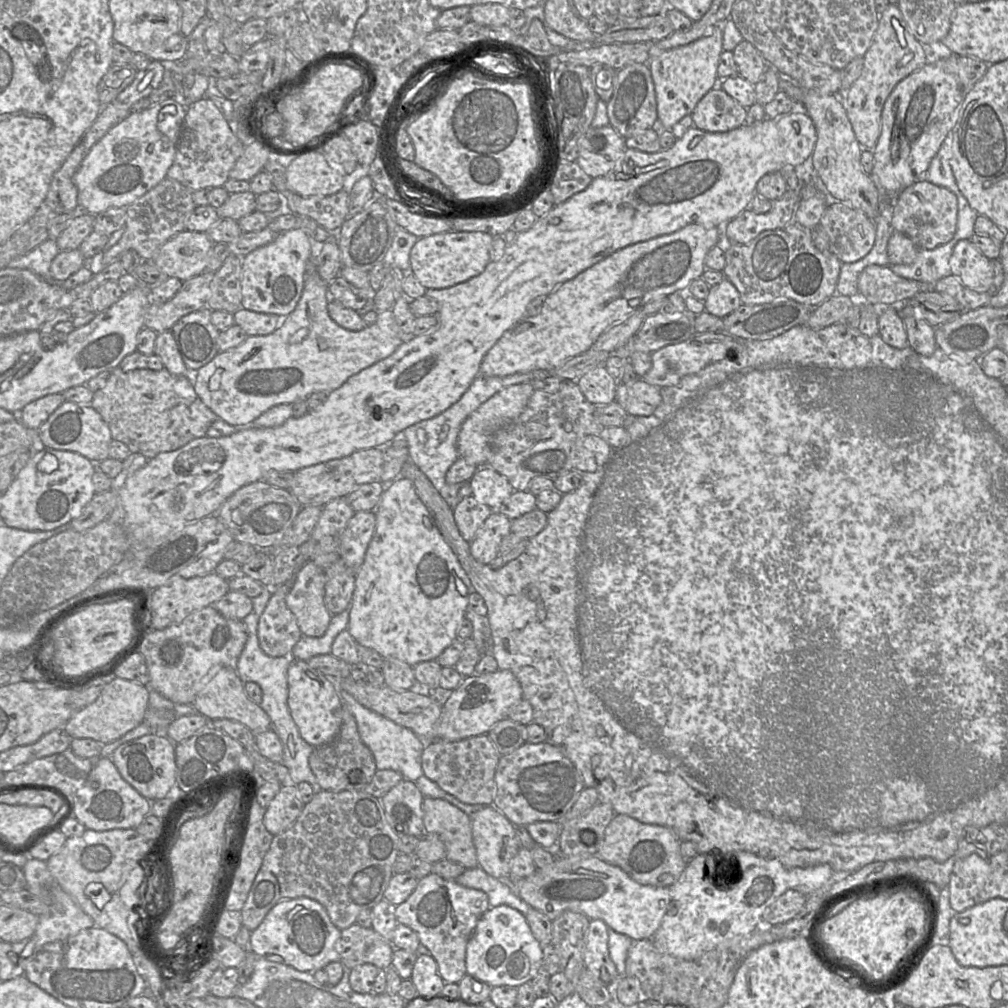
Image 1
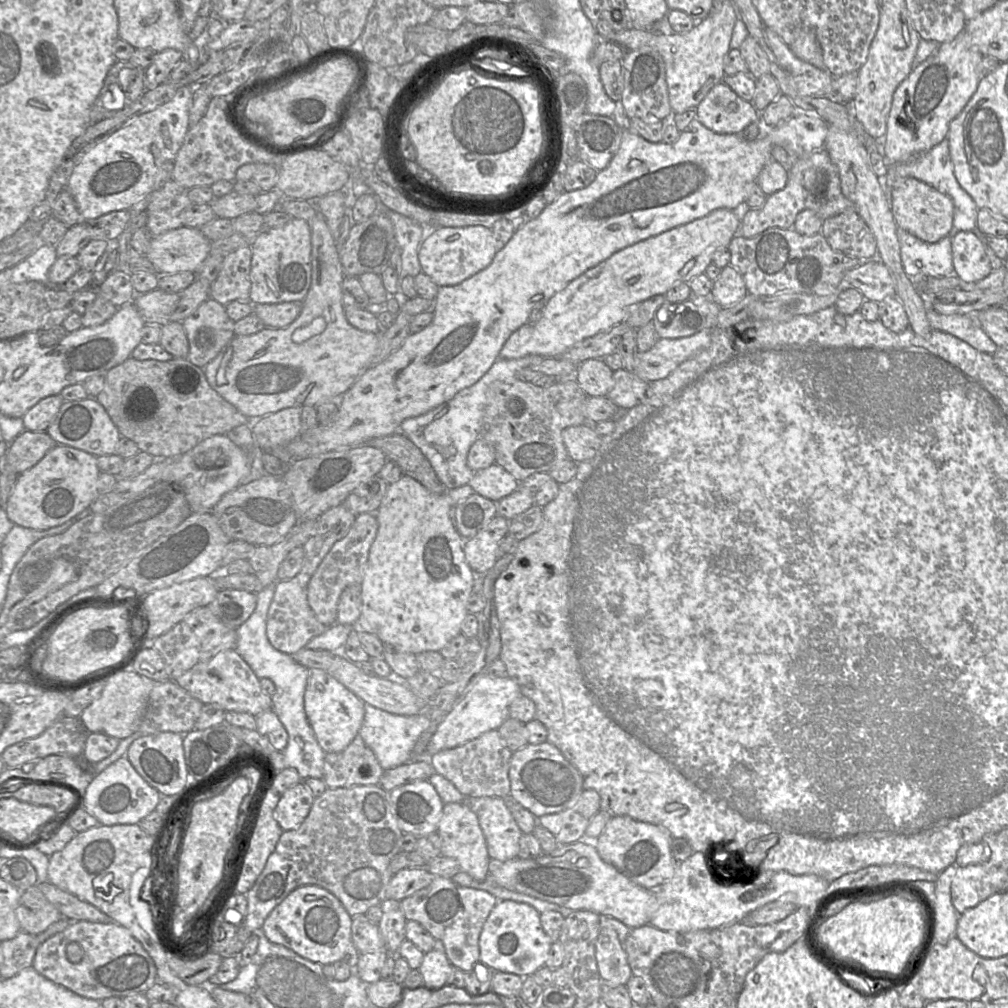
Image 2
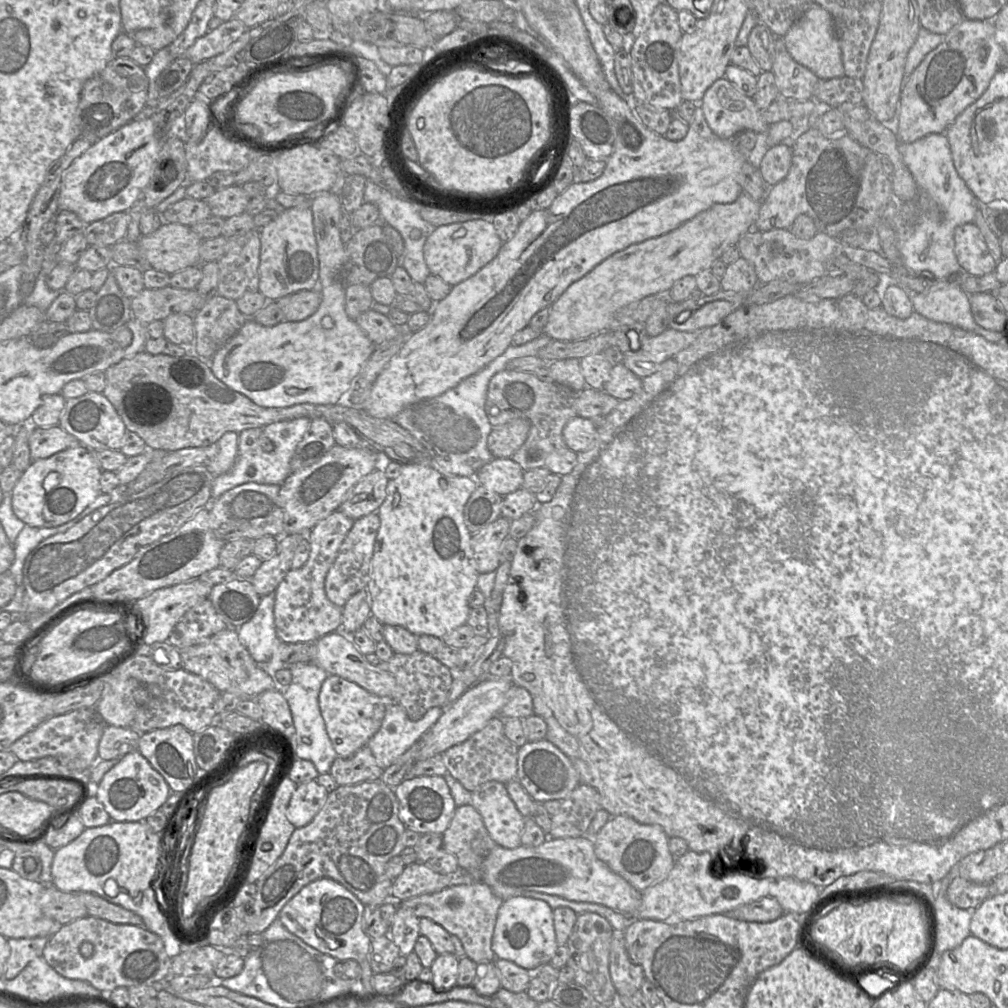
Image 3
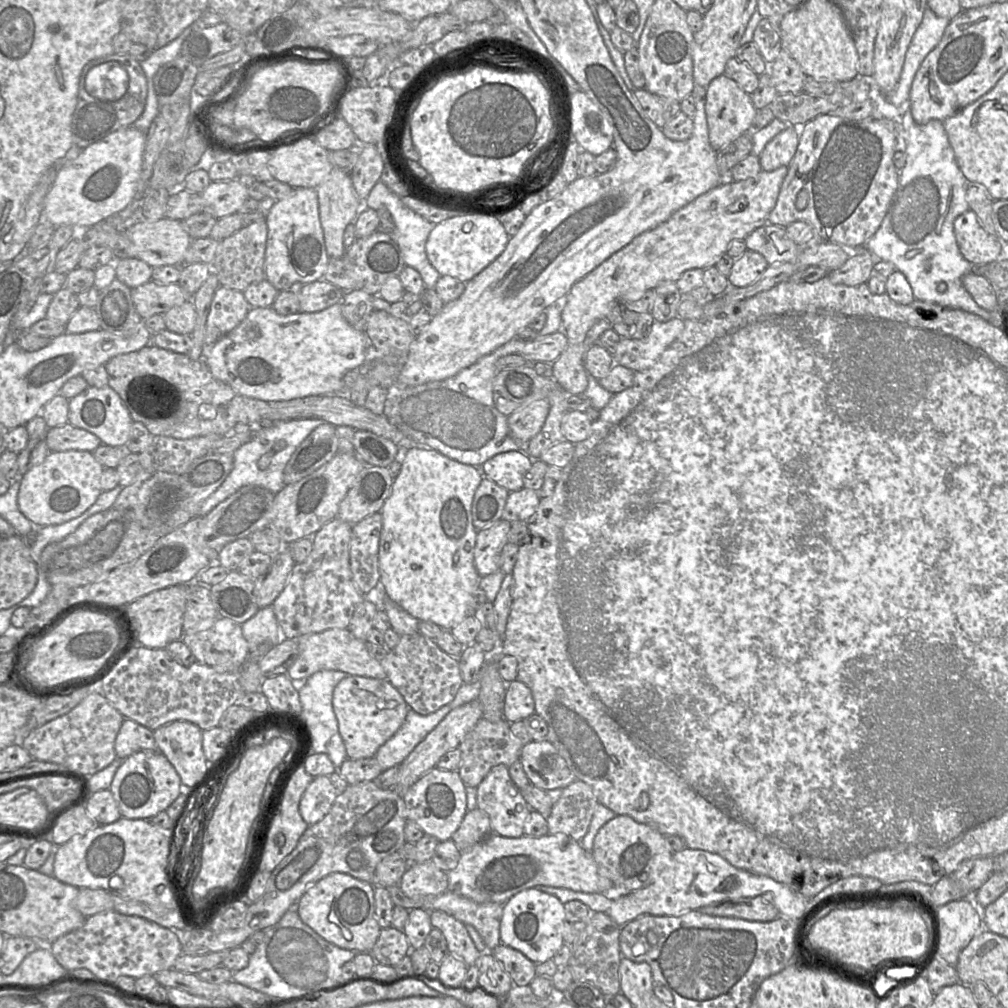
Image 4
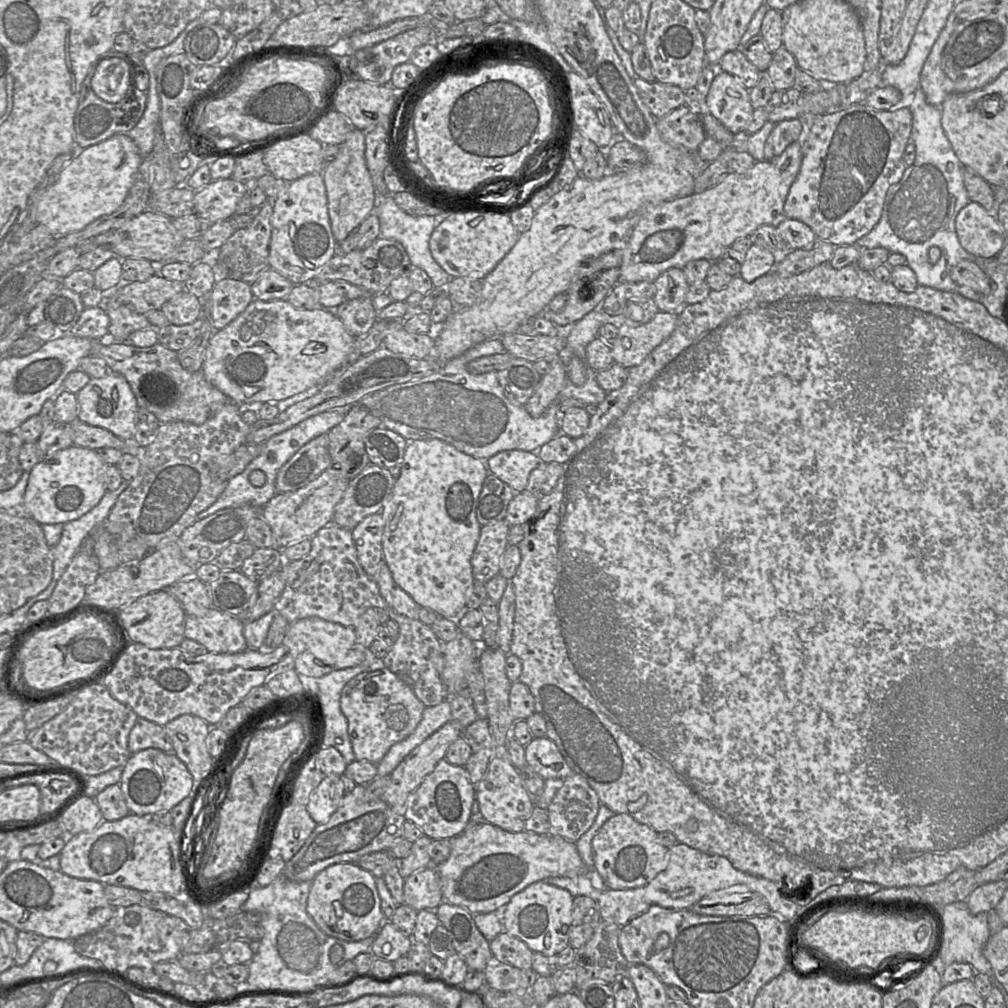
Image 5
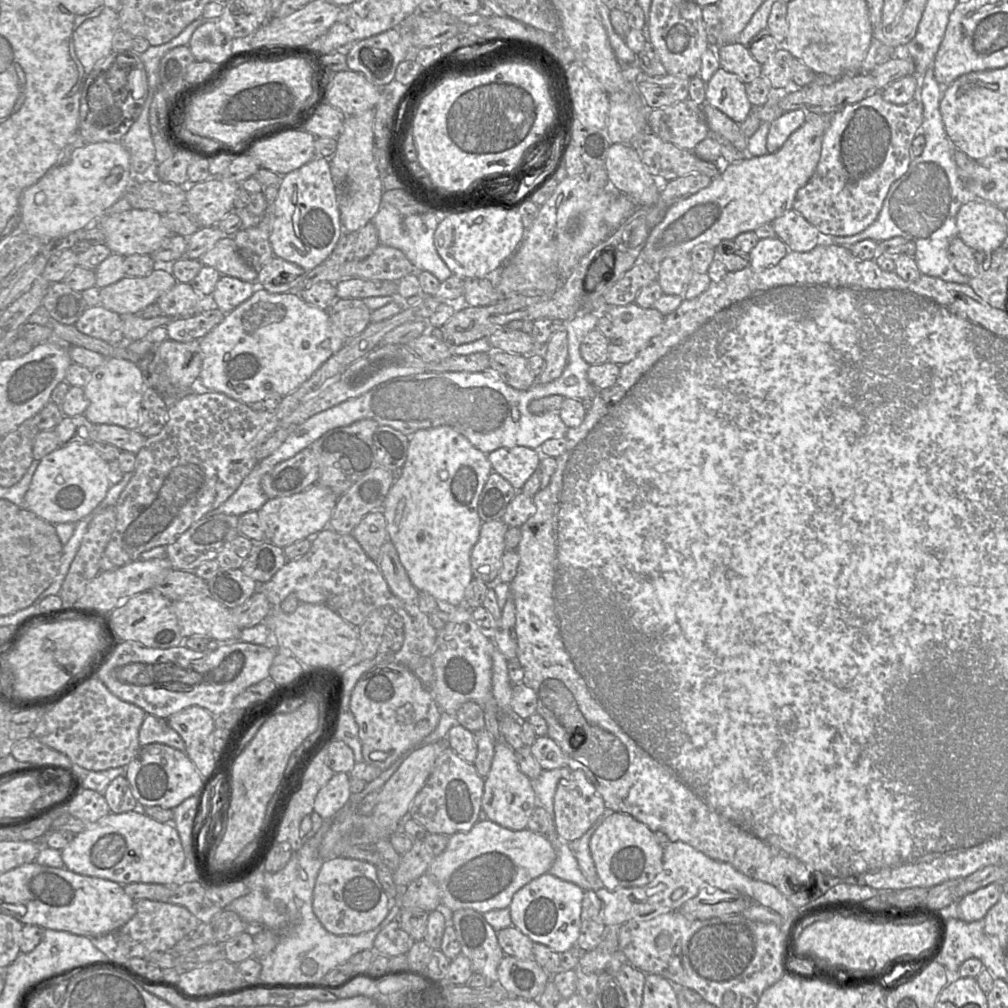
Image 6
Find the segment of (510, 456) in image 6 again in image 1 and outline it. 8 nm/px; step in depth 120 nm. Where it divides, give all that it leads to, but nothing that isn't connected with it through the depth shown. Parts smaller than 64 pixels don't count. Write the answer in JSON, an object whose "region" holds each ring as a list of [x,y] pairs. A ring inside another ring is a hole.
{"region":[[[488,466],[479,467],[468,483],[477,502],[492,510],[515,491],[505,476]]]}

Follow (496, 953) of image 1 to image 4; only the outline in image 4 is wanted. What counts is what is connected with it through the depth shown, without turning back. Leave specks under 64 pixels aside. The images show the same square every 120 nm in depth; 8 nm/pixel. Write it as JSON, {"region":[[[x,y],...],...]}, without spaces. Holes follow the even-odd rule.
{"region":[[[536,888],[523,890],[503,904],[500,941],[523,953],[533,963],[543,963],[552,959],[564,944],[562,936],[564,918],[564,904],[556,896]]]}

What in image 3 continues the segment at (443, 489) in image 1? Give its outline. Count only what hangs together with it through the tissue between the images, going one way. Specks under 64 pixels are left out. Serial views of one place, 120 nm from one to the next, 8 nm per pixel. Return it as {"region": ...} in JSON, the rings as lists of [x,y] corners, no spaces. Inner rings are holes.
{"region":[[[541,335],[523,345],[511,344],[501,355],[479,372],[467,377],[456,387],[430,399],[411,404],[399,412],[393,420],[413,435],[436,462],[436,469],[444,475],[474,477],[484,465],[494,459],[487,446],[487,438],[493,426],[486,414],[488,384],[507,364],[525,356],[537,356],[540,349],[552,339]]]}

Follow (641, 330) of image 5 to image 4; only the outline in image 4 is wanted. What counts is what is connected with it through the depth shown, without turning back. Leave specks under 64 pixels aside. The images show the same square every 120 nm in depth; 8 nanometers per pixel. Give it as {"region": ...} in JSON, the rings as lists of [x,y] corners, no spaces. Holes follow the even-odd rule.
{"region":[[[675,317],[667,322],[655,321],[643,339],[620,338],[614,354],[615,364],[634,372],[649,369],[681,335],[684,327],[684,320]]]}

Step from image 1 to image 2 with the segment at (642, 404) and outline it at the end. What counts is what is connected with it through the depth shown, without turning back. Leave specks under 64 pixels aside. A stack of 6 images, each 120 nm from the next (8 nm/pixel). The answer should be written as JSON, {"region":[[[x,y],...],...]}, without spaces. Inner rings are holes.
{"region":[[[621,368],[613,372],[613,386],[607,397],[617,407],[630,409],[645,400],[648,388],[649,382]]]}

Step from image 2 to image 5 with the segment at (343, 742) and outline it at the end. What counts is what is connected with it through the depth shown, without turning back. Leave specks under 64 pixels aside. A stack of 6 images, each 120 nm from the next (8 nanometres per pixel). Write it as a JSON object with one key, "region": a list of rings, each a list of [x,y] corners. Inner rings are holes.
{"region":[[[387,668],[363,672],[352,678],[342,689],[340,707],[348,722],[348,734],[356,760],[375,764],[392,745],[415,730],[425,709],[412,689]]]}

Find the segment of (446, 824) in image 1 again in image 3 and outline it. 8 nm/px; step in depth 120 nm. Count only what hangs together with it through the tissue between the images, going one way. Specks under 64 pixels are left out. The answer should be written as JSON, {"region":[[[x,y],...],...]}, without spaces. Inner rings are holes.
{"region":[[[471,804],[456,807],[443,833],[443,848],[455,855],[459,869],[480,881],[482,864],[494,845],[480,813]]]}

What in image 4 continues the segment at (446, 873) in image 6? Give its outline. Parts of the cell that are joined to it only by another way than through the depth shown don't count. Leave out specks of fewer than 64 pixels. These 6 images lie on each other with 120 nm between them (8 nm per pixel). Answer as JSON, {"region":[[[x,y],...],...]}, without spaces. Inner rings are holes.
{"region":[[[491,833],[468,850],[461,852],[457,866],[447,872],[447,875],[448,890],[477,903],[495,902],[502,905],[517,893],[535,886],[566,888],[585,893],[608,893],[614,888],[612,881],[600,874],[592,853],[584,850],[580,841],[575,841],[565,834],[548,833],[542,837],[523,835],[519,838],[508,838]]]}

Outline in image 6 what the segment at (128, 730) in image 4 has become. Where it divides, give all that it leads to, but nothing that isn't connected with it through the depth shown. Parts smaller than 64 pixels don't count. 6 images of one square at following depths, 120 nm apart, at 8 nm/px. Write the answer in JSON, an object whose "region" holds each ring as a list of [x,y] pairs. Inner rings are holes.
{"region":[[[147,714],[139,730],[139,743],[146,746],[162,743],[185,752],[186,745],[182,737],[168,724],[167,719]]]}

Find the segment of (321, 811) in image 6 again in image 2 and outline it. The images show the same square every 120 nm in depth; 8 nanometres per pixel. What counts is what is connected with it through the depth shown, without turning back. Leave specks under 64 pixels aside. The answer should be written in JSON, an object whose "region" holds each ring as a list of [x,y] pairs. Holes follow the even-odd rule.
{"region":[[[302,781],[286,790],[273,812],[273,817],[283,831],[297,830],[308,816],[314,795]]]}

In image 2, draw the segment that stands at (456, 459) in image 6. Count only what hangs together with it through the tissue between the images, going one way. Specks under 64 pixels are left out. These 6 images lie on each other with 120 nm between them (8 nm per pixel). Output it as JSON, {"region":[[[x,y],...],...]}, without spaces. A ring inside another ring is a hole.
{"region":[[[402,475],[398,481],[388,485],[382,502],[375,512],[378,521],[378,530],[370,548],[363,580],[361,582],[362,610],[359,619],[355,624],[355,629],[375,634],[385,645],[391,646],[399,652],[412,653],[415,655],[424,651],[440,652],[450,640],[462,633],[462,624],[468,615],[467,603],[473,593],[474,571],[465,558],[465,540],[460,536],[456,529],[454,523],[454,508],[473,493],[473,488],[469,484],[466,484],[458,488],[449,489],[445,494],[434,494],[428,491],[417,480],[406,475]]]}

